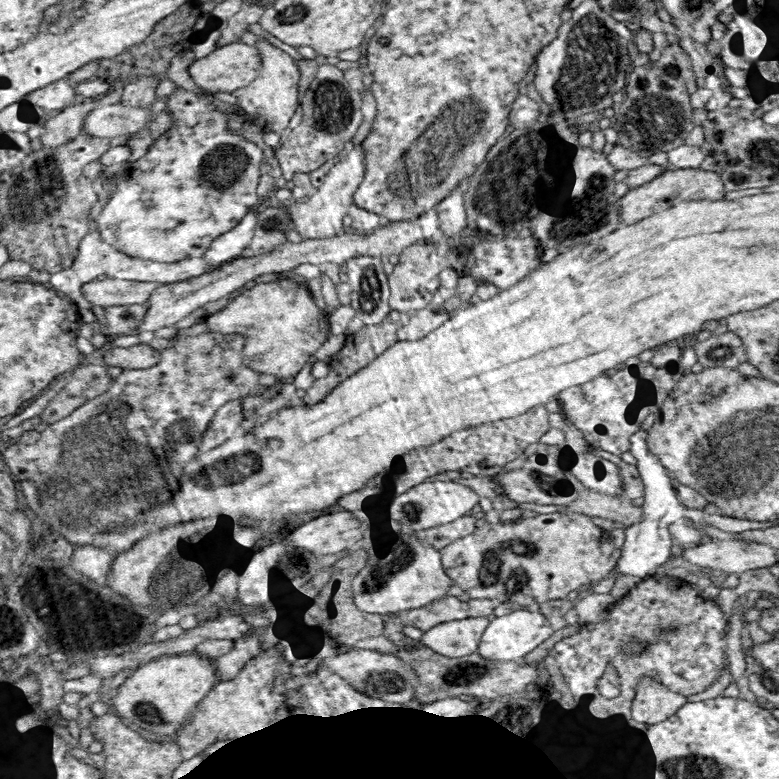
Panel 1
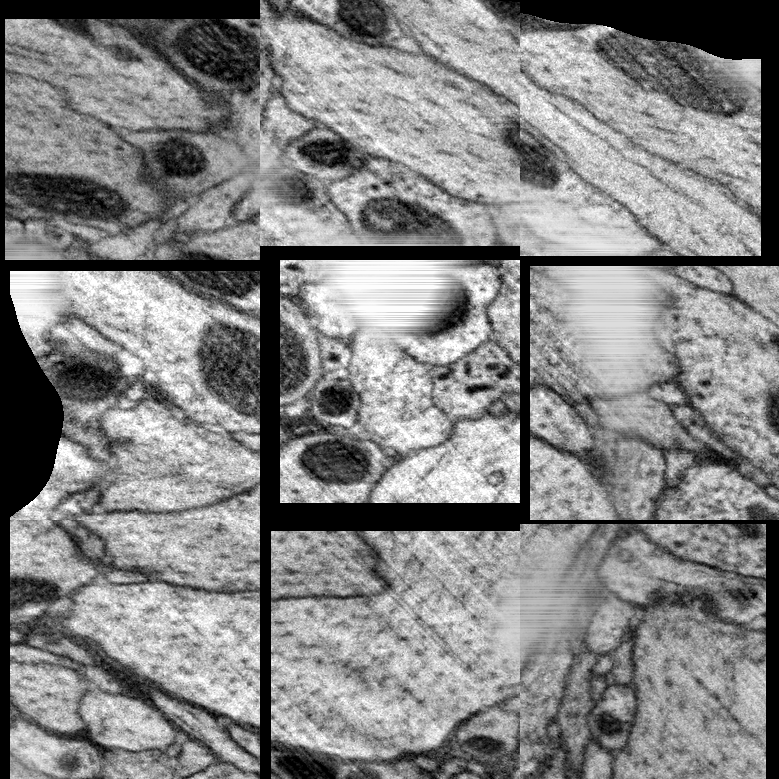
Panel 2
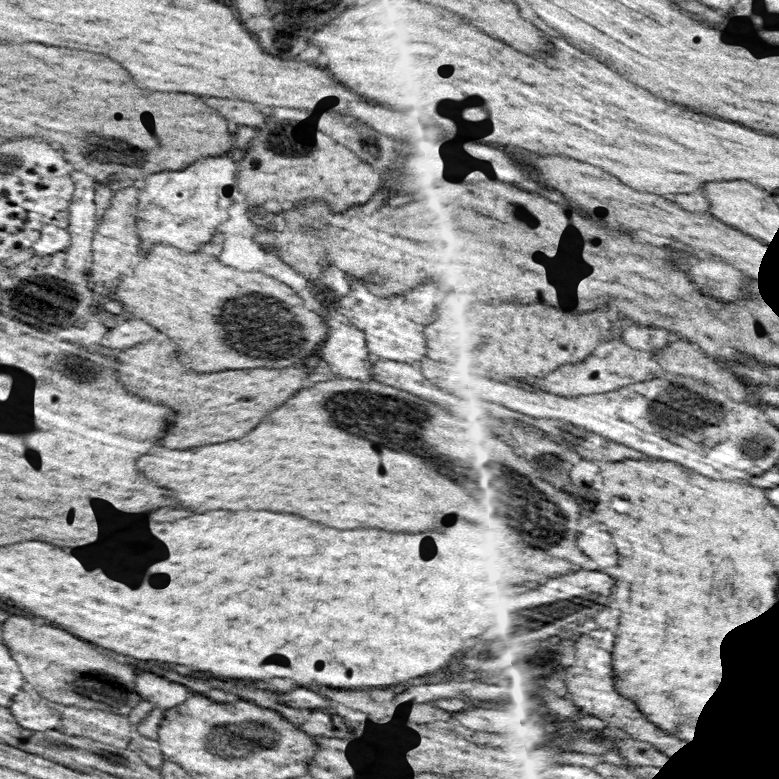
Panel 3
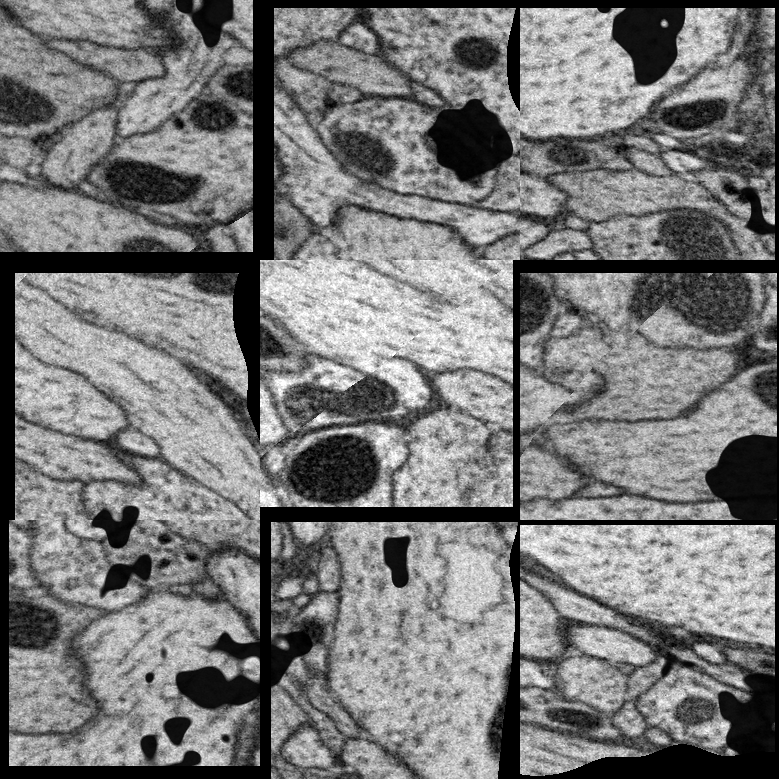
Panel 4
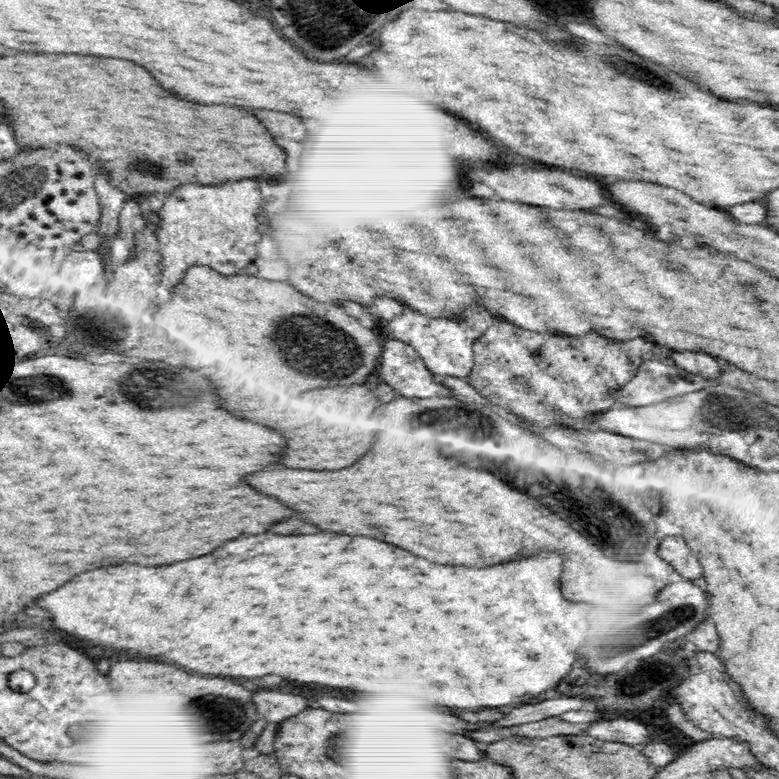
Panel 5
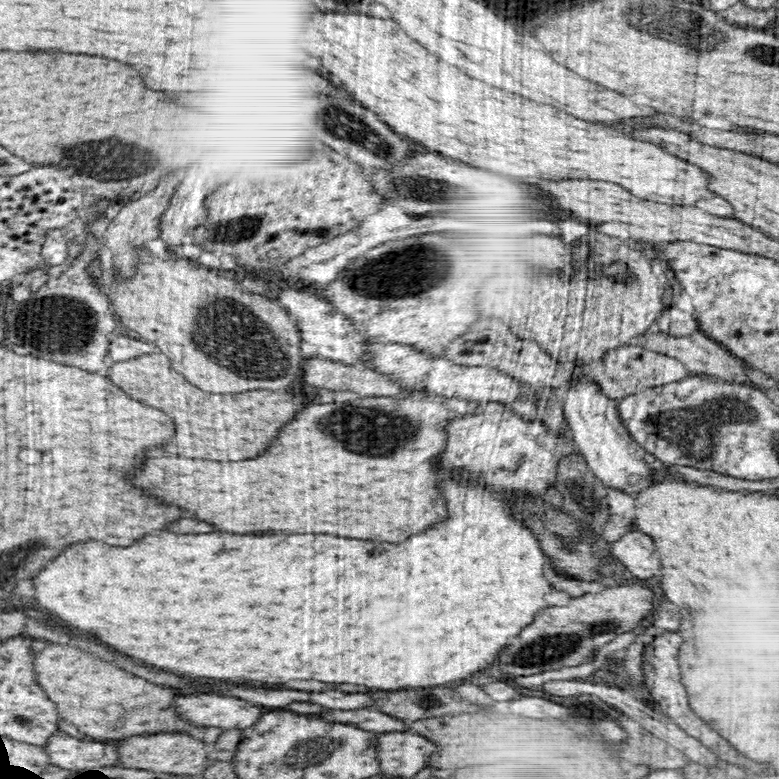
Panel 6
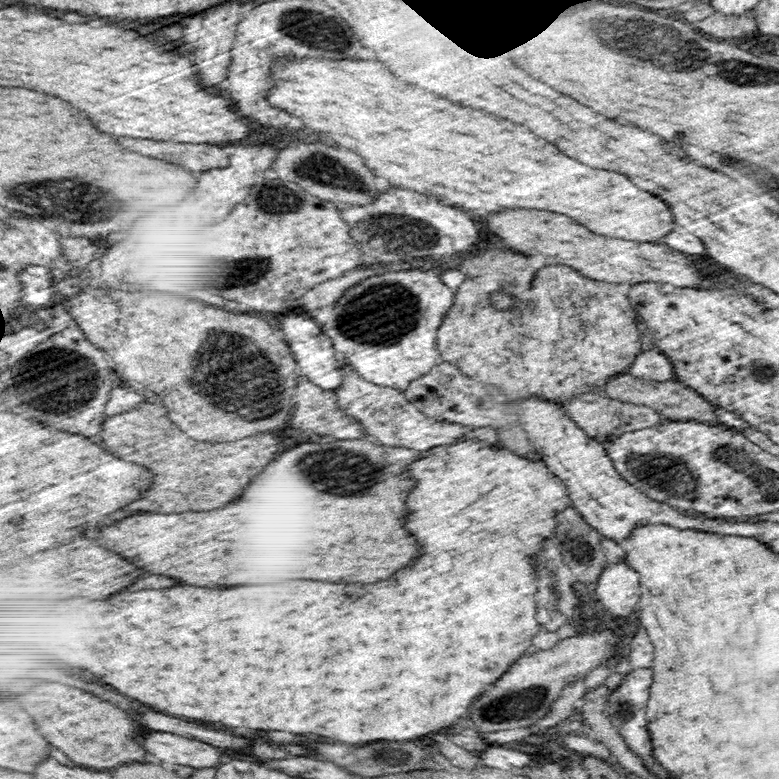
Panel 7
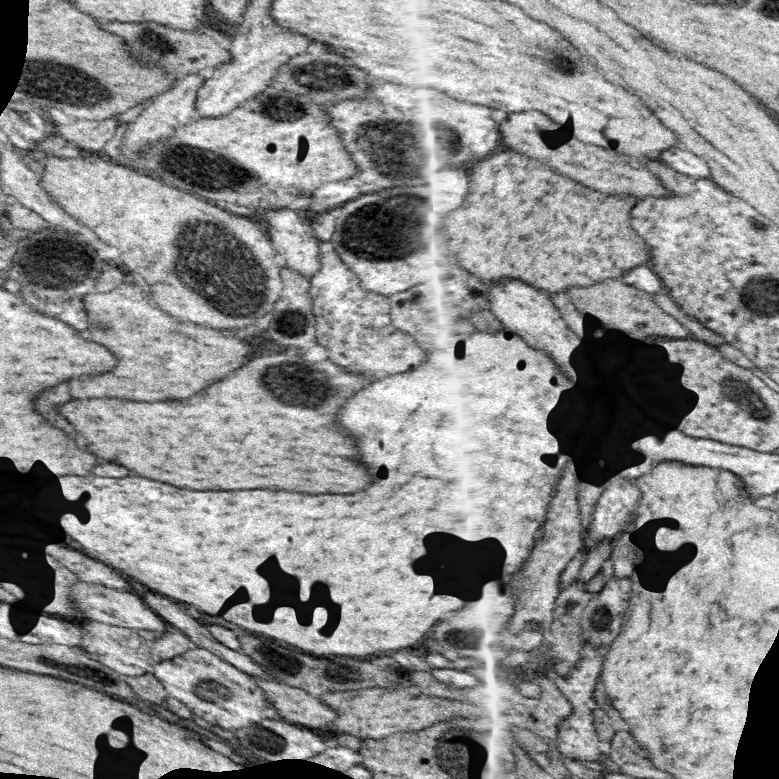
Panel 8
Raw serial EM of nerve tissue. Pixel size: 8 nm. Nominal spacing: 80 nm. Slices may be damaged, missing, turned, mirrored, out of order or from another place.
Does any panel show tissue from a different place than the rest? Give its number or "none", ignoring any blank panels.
1

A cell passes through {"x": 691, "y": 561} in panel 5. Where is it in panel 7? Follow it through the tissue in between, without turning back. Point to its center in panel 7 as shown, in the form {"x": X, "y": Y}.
{"x": 618, "y": 589}

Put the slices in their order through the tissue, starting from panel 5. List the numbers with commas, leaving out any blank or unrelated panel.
5, 3, 6, 7, 4, 8, 2

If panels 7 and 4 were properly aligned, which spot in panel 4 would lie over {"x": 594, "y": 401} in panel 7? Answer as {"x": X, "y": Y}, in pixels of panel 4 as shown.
{"x": 303, "y": 73}

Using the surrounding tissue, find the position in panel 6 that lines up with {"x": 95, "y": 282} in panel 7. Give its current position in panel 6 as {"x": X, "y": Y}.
{"x": 104, "y": 237}

